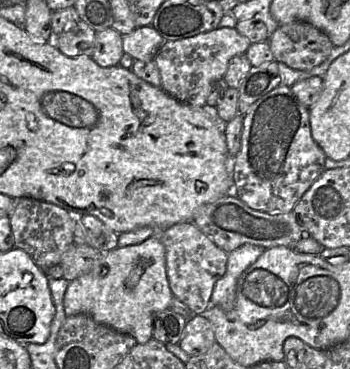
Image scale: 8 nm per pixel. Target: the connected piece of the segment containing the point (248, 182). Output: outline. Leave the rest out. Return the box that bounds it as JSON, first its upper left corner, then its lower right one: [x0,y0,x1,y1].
[234,84,327,213]

